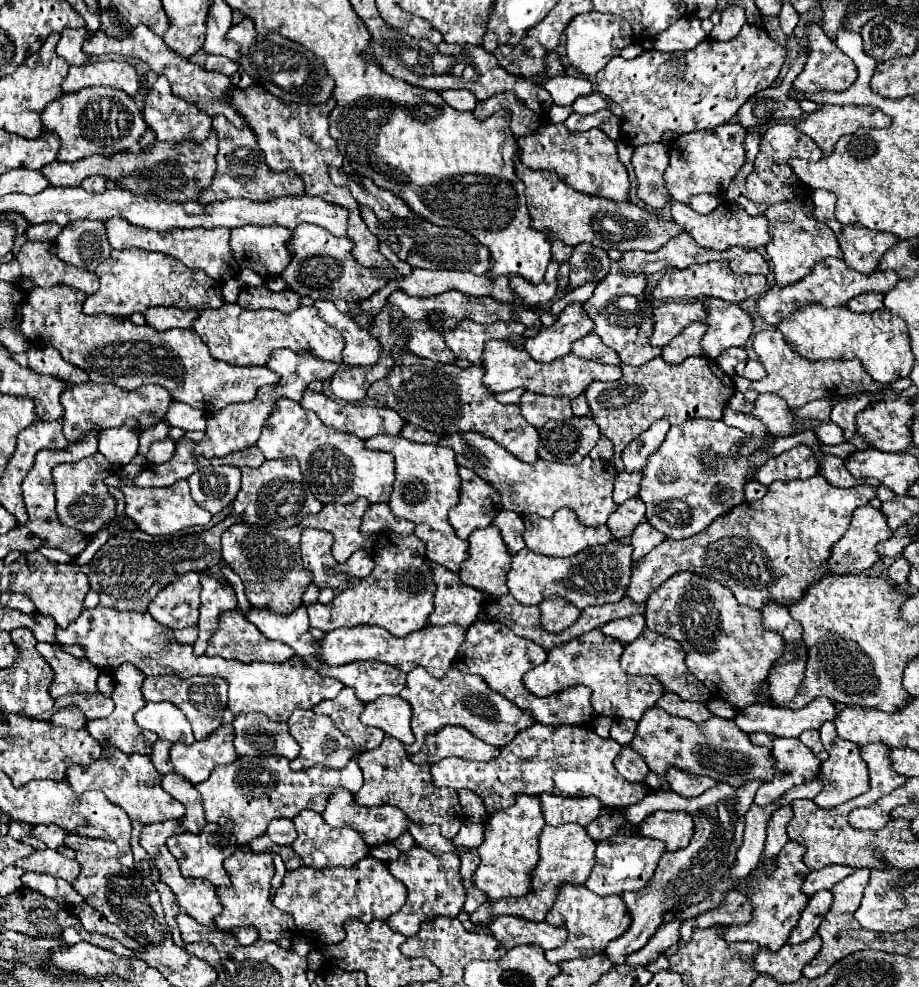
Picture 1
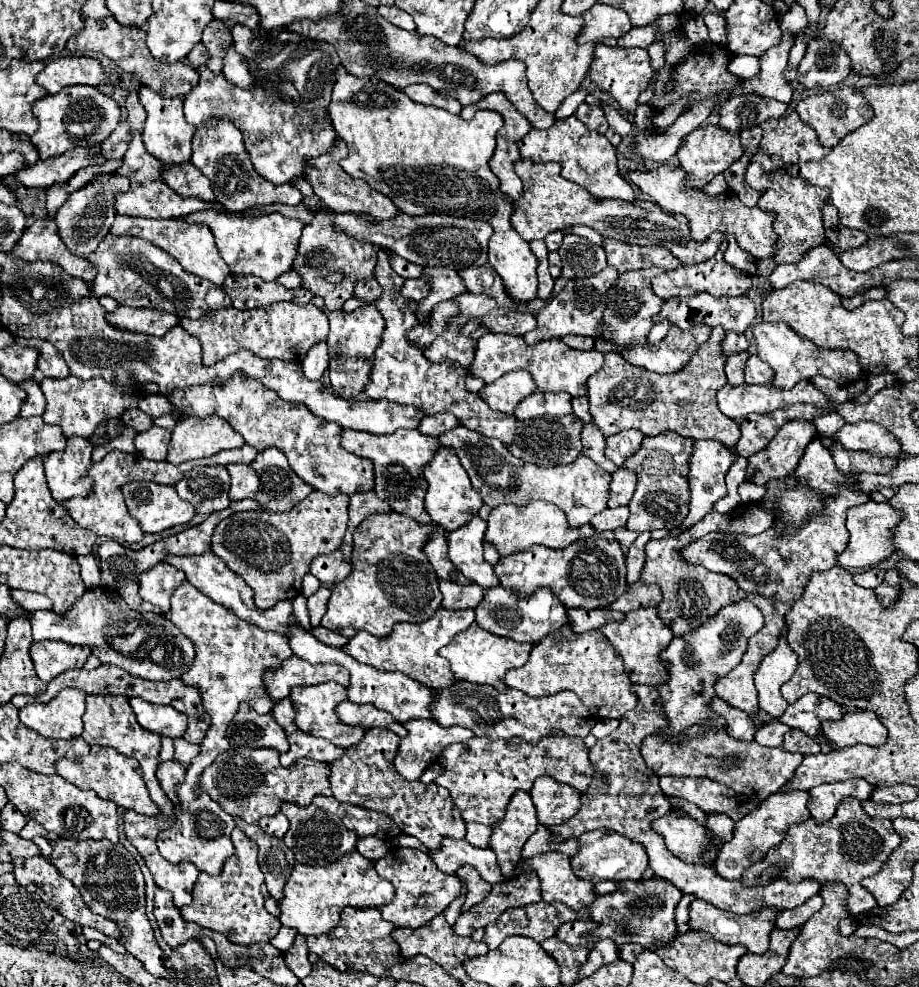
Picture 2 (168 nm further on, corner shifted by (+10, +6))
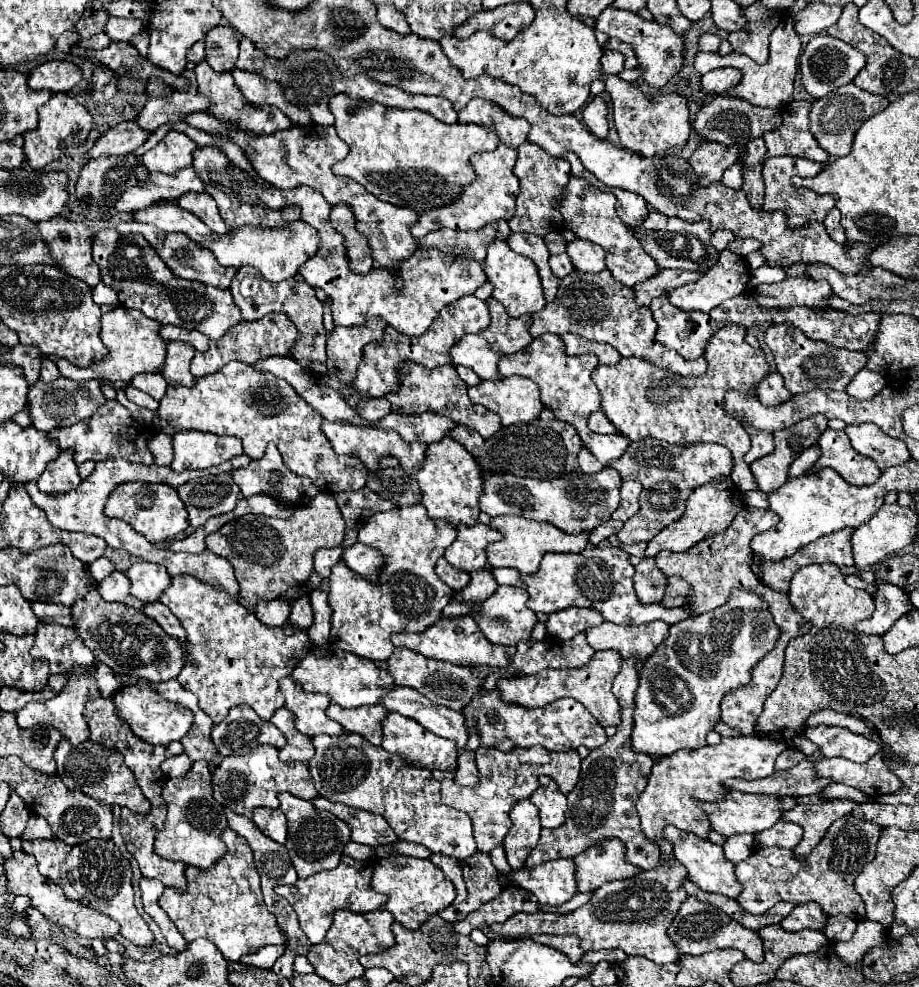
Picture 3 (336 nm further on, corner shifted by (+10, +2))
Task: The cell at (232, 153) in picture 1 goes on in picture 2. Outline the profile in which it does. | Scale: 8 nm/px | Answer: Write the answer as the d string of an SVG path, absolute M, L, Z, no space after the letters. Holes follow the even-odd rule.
M221 121L213 129L207 129L207 127L197 129L197 133L193 135L191 163L211 181L211 189L215 193L215 199L229 213L241 213L245 209L271 205L271 203L283 203L283 205L299 205L301 203L301 191L297 187L293 187L291 183L273 185L273 183L265 181L253 169L249 155L243 147L241 133L229 121Z

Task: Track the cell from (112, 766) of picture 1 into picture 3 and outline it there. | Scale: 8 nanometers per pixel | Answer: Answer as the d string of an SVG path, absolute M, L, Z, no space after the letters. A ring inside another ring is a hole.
M61 739L61 745L55 751L55 761L57 761L57 775L71 791L87 793L95 801L101 801L107 805L129 807L133 813L145 815L151 811L151 803L141 793L133 771L123 763L121 753L117 753L115 749L107 749L93 741L85 741L83 745L71 747L69 741Z

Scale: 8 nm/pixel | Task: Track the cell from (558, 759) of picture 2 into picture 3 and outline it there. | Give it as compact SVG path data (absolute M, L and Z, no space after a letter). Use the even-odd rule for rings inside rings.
M479 747L475 751L475 763L479 771L479 783L473 787L457 785L453 779L441 781L441 797L447 805L467 813L475 827L475 843L481 853L489 853L493 847L497 847L507 831L511 829L509 811L511 807L525 797L531 797L531 793L539 785L541 775L549 775L561 793L569 793L575 789L579 781L581 771L581 757L577 751L565 751L565 753L553 753L541 747L533 749L513 749L509 753L497 751L497 749L483 749Z

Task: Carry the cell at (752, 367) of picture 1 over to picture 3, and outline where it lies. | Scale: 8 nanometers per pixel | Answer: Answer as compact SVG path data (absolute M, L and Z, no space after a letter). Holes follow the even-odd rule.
M769 371L759 383L757 383L757 397L765 401L765 405L779 405L781 401L791 399L791 393L783 387L781 375L777 371Z

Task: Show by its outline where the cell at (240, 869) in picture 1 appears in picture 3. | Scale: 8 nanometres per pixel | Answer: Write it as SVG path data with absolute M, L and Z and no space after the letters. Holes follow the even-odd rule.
M225 829L221 839L227 845L225 857L217 861L217 865L213 865L213 869L209 871L187 867L185 875L189 881L189 889L185 893L165 889L159 903L187 943L205 937L217 945L225 959L239 961L243 955L257 953L265 945L285 943L285 937L277 927L275 917L265 909L251 847L241 835L231 829Z

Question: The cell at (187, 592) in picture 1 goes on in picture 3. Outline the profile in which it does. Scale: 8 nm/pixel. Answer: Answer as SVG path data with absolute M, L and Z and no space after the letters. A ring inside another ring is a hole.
M135 563L127 569L131 581L131 595L143 603L157 603L171 585L171 575L165 567L155 563Z

